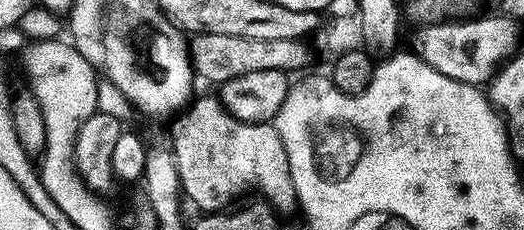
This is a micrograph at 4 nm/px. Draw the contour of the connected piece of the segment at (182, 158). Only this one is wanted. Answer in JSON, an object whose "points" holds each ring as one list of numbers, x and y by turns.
{"points":[[206,95,203,99,196,99,181,112,183,115,175,121,174,127,169,128,171,141,174,143,173,152,176,169,179,171,181,194,187,200,190,198,199,207,199,212,209,213,231,206,230,183,255,183,267,195,263,196,271,207,279,212,295,210,298,194,288,165,288,153,284,149,284,141,280,141,280,133,275,129,273,122,245,123,222,104,221,98,214,96,213,99,212,96]]}

